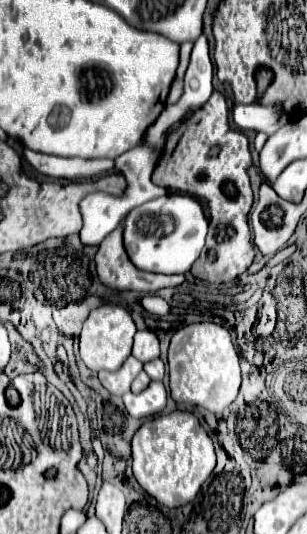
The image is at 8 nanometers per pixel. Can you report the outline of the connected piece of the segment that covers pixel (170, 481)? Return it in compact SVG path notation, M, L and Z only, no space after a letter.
M171 412L147 420L133 436L133 476L139 486L167 508L189 504L215 468L215 450L201 422L189 412Z

